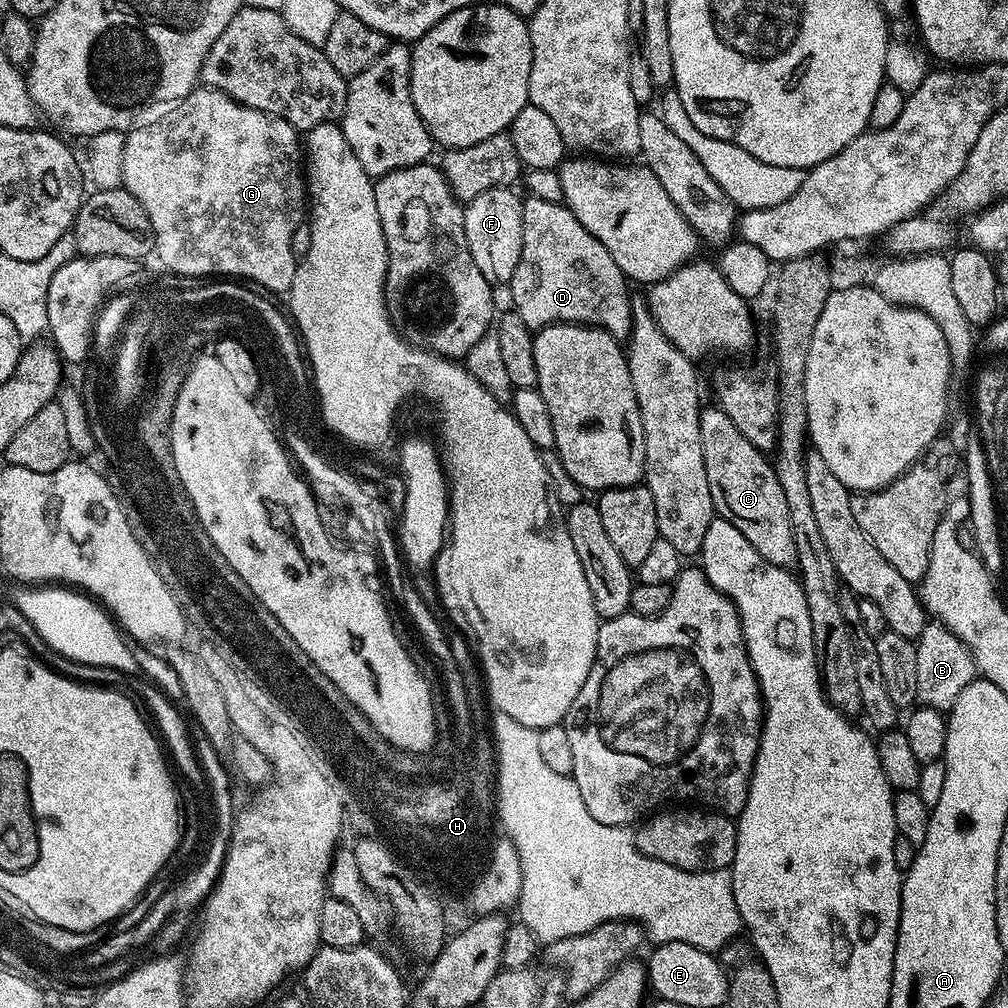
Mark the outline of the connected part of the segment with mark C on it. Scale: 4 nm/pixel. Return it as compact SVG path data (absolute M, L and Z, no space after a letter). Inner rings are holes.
M718 406L701 407L702 459L706 466L706 483L710 485L712 511L734 530L738 530L766 558L766 562L788 568L796 563L794 530L790 530L790 510L786 506L786 494L778 482L773 461L757 450L730 422L730 418Z

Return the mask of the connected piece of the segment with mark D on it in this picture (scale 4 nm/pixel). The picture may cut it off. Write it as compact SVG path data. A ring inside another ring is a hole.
M528 196L522 206L522 254L512 275L511 307L533 330L547 324L588 324L591 328L606 330L614 339L624 342L632 333L632 302L628 296L629 281L618 270L618 262L610 258L610 250L574 218L571 210L562 204L542 202L542 198Z

